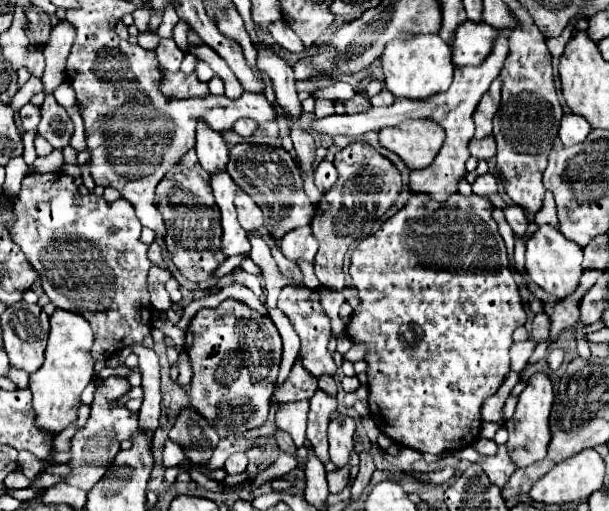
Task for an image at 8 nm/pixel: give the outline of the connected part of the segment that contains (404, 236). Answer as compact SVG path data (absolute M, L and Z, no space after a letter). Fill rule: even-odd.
M476 193L472 195L450 195L444 203L436 203L434 199L428 199L428 195L414 195L406 207L402 207L394 217L390 217L374 235L366 237L358 243L358 247L352 253L352 265L350 275L354 281L354 287L358 291L360 307L354 309L352 319L346 327L346 333L350 335L352 343L366 343L368 353L364 361L368 363L368 387L370 387L370 415L376 421L378 429L388 435L392 441L398 441L402 447L412 447L420 453L442 453L442 451L456 451L468 445L474 445L480 435L480 407L486 397L494 395L504 377L510 371L510 357L508 349L512 345L512 333L516 327L526 323L526 307L520 297L520 287L514 281L514 273L508 269L508 257L506 257L506 245L498 233L496 221L492 219L494 205L488 197L480 197ZM416 321L424 329L424 337L416 347L408 347L400 341L400 325Z

